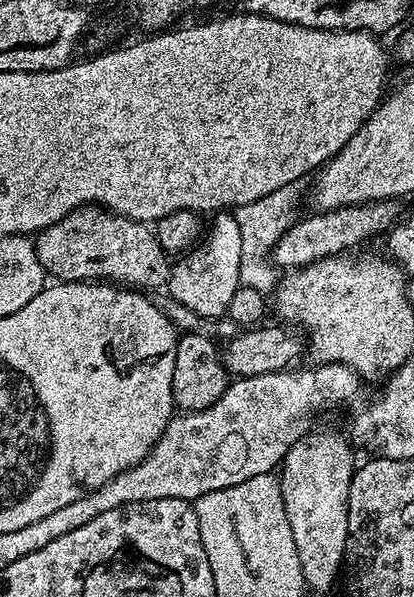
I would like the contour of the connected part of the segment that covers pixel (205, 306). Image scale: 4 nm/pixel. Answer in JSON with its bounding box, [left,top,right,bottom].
[166,210,241,317]

